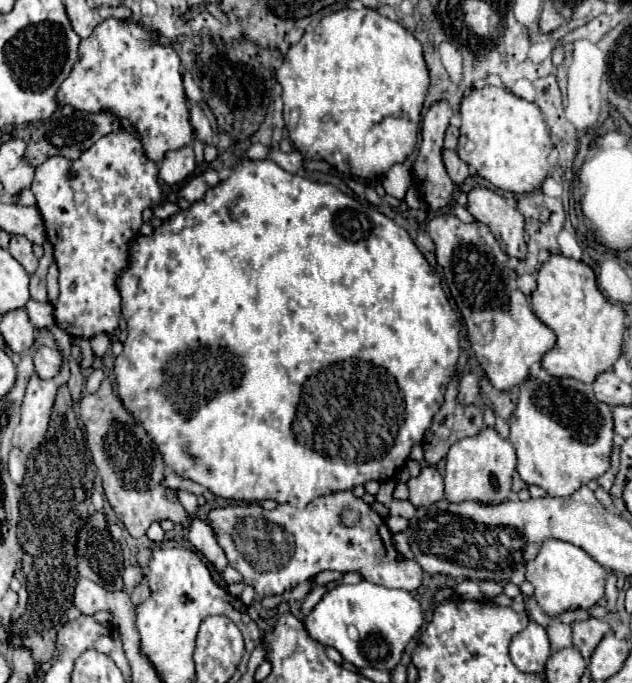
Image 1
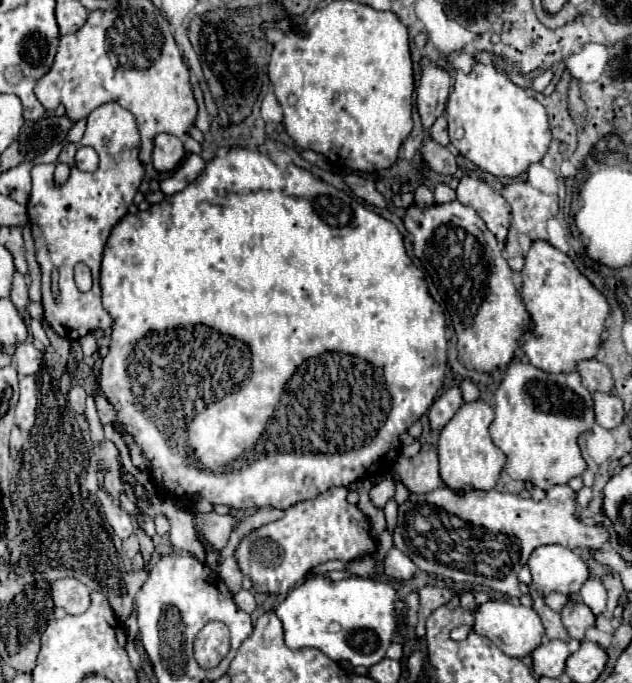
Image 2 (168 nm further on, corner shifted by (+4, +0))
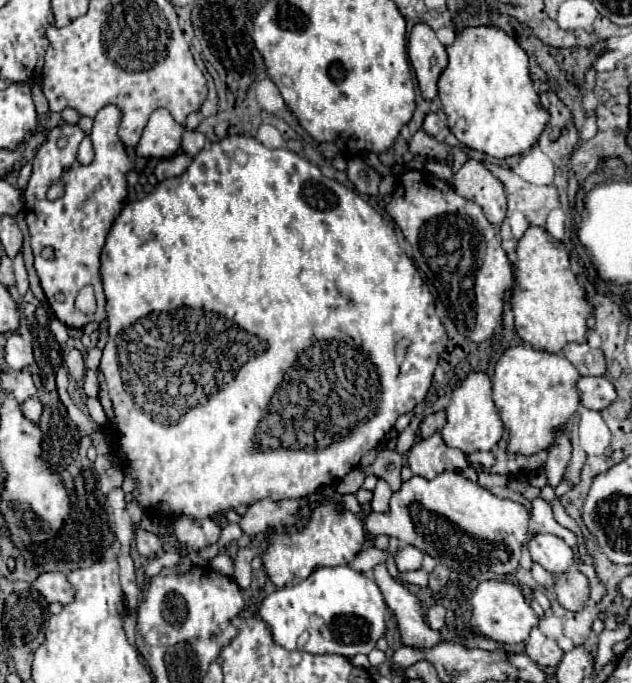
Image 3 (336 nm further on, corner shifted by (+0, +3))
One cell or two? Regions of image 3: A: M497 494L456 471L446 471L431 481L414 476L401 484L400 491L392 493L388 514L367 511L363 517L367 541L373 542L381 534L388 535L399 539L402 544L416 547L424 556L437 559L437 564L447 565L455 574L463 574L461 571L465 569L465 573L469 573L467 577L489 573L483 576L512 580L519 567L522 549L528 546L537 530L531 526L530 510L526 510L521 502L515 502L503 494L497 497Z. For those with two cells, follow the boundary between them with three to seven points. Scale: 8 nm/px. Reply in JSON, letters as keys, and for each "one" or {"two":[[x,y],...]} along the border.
{"A":"one"}

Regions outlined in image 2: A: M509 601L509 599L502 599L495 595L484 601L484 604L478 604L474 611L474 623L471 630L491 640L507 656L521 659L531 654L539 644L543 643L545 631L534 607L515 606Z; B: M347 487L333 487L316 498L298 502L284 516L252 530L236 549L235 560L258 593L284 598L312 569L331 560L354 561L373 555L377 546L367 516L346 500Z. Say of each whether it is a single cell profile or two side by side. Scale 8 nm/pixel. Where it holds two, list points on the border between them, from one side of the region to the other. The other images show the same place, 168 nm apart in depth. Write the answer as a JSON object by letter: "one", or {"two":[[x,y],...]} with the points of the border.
{"A":"one","B":"one"}

